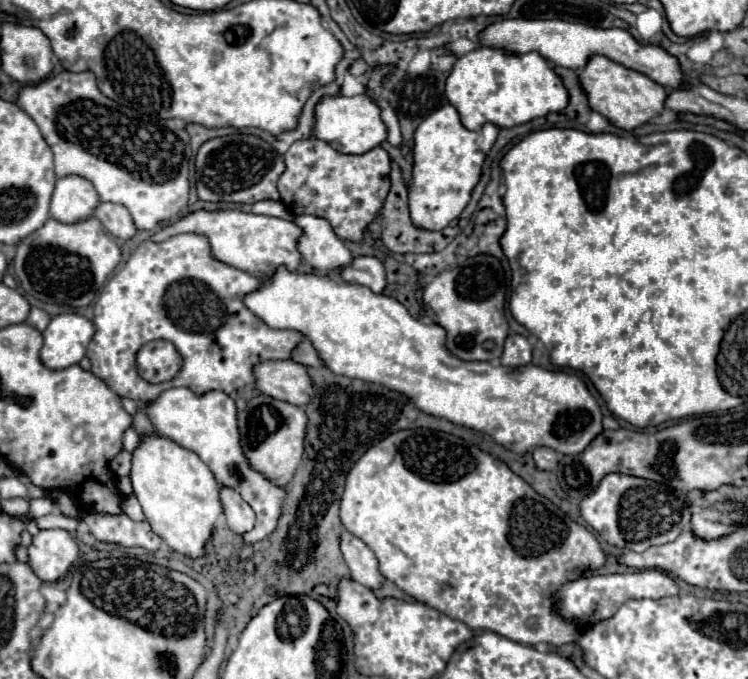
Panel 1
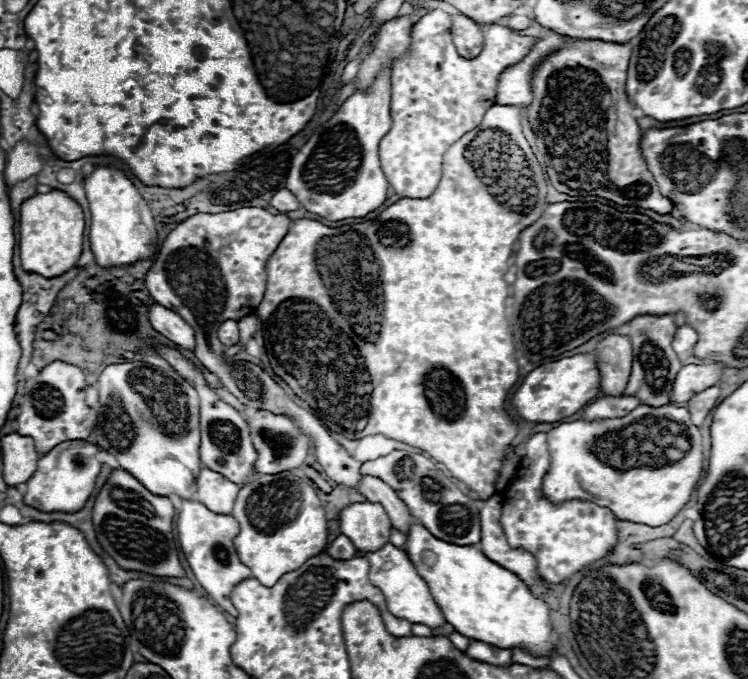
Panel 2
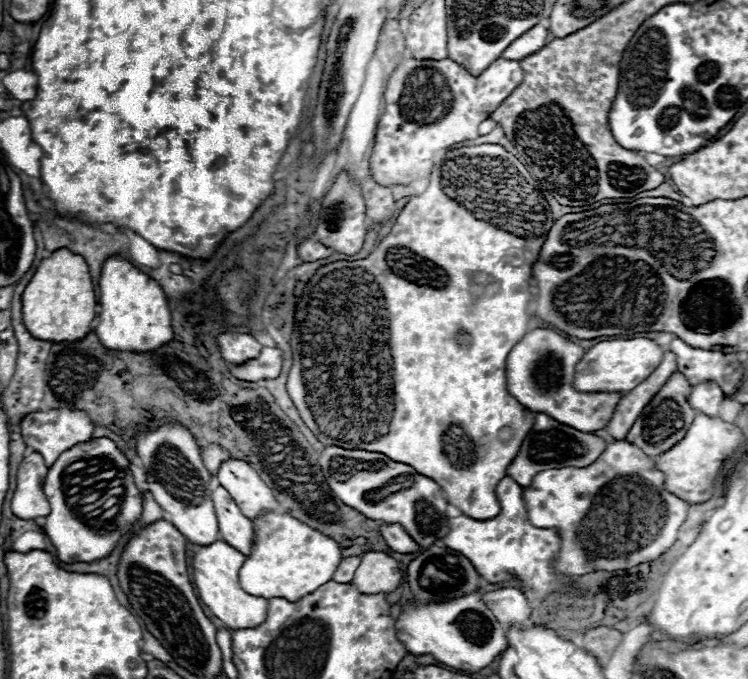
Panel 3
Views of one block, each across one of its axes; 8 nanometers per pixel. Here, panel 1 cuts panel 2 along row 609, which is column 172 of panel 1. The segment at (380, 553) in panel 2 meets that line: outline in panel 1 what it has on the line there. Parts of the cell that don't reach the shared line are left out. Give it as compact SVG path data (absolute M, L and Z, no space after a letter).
M170 388L160 396L156 396L152 402L146 402L144 414L150 418L158 434L196 452L200 460L212 470L220 486L230 486L238 490L240 496L250 504L250 508L256 512L256 524L254 524L254 530L242 534L242 540L246 544L256 544L264 540L270 532L274 532L276 522L280 518L280 504L286 492L284 488L276 488L262 474L250 468L240 448L236 404L228 394L220 390L194 394L190 388Z

